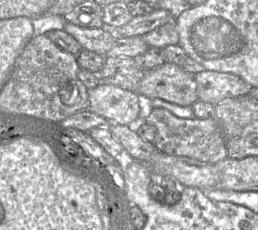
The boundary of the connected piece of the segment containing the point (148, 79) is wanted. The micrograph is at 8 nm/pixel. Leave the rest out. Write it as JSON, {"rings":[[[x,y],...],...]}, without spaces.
{"rings":[[[166,62],[145,70],[137,93],[142,100],[159,98],[179,106],[191,106],[198,100],[194,76],[180,65]]]}

